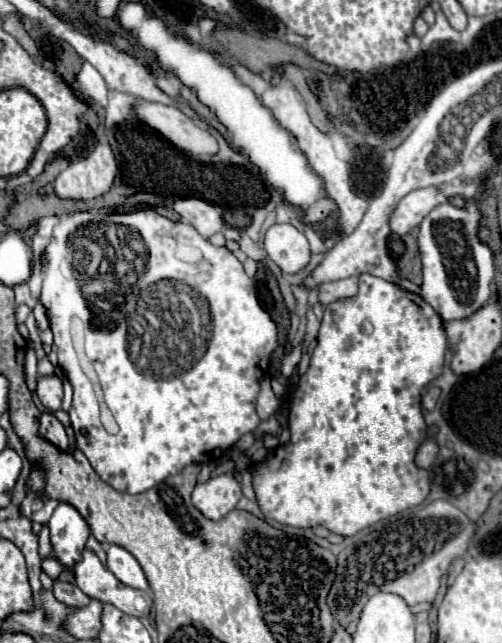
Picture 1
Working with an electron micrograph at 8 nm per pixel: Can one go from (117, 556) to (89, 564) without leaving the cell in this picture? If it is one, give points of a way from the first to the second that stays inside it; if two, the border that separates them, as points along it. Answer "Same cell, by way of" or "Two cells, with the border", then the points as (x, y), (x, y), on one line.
Two cells, with the border (104, 563), (114, 574), (114, 577), (124, 583), (124, 585), (132, 587), (132, 589), (149, 591)

